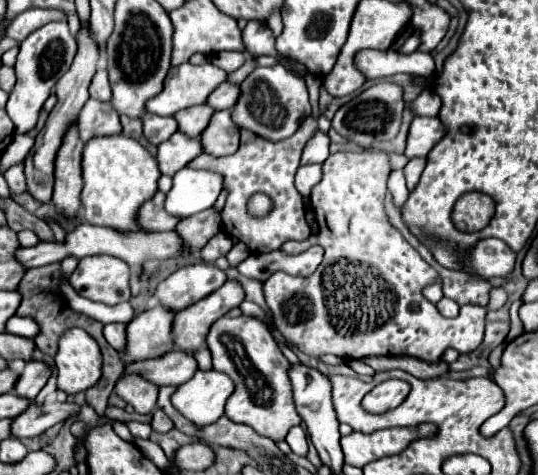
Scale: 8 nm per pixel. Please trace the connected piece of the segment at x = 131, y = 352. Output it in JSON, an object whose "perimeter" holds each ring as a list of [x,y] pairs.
{"perimeter":[[[155,307],[139,313],[127,323],[127,345],[123,351],[123,363],[153,359],[173,349],[171,343],[171,321],[173,313],[165,307]]]}

